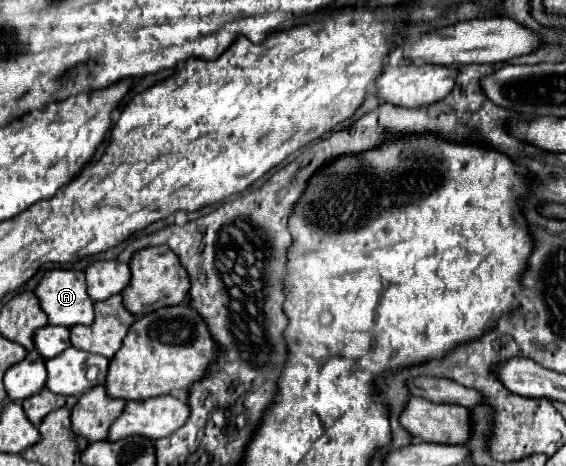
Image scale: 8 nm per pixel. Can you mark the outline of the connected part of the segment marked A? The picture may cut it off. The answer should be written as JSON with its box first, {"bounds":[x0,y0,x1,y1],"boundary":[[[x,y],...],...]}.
{"bounds":[35,270,93,326],"boundary":[[[49,270],[35,290],[41,308],[49,316],[49,324],[89,326],[93,322],[93,300],[87,296],[85,272]]]}

